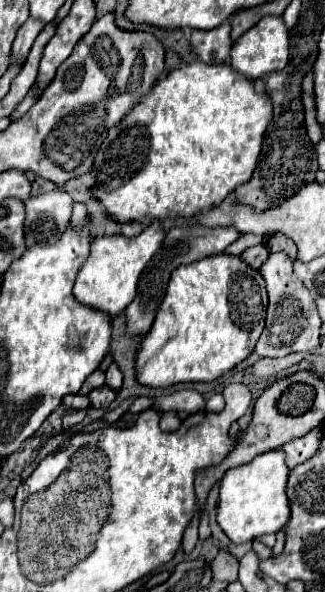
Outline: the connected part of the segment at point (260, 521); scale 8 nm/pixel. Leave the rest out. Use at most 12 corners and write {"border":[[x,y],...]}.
{"border":[[279,449],[219,483],[217,523],[233,543],[289,521]]}

